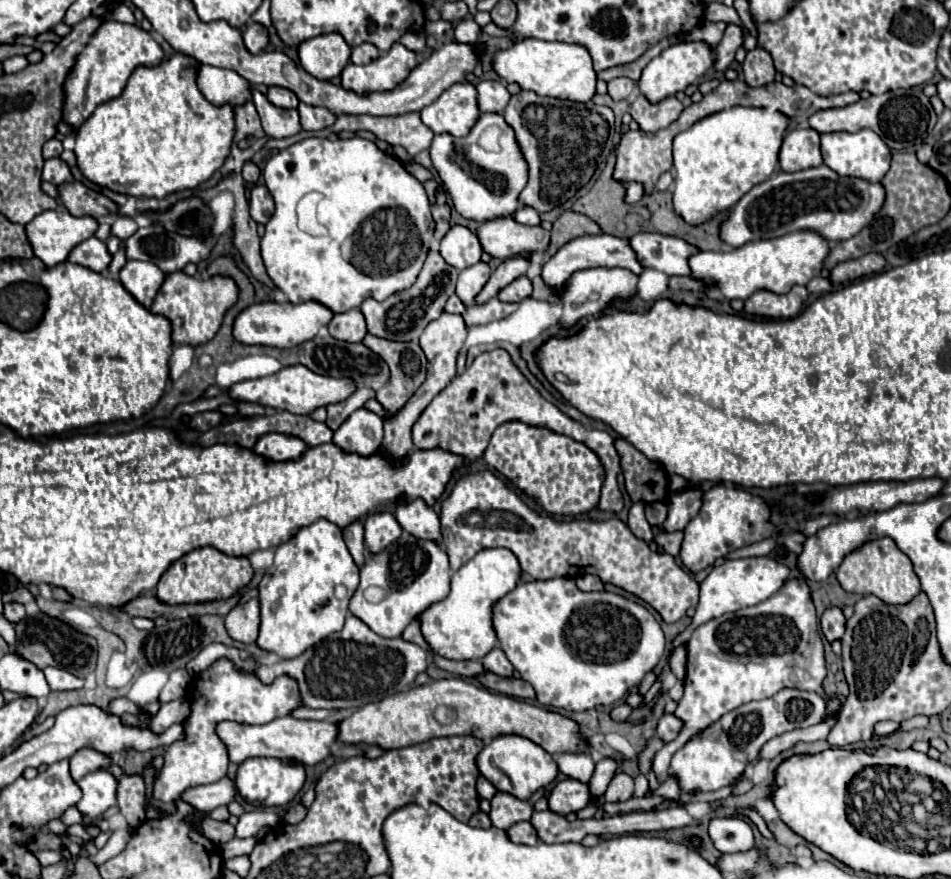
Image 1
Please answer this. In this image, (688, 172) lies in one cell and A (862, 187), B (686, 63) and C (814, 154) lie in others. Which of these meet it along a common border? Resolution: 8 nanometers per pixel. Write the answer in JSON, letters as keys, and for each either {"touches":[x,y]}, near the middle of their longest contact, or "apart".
{"A":{"touches":[749,190]},"B":"apart","C":{"touches":[779,150]}}

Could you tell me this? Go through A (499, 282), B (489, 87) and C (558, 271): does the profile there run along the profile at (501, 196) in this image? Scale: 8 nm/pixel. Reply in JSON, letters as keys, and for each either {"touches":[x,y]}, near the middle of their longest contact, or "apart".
{"A":"apart","B":{"touches":[492,112]},"C":"apart"}

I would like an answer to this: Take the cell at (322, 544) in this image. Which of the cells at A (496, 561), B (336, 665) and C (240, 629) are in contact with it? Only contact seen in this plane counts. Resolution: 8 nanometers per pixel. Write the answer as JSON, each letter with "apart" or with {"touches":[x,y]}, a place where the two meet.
{"A":"apart","B":{"touches":[317,642]},"C":{"touches":[259,619]}}

